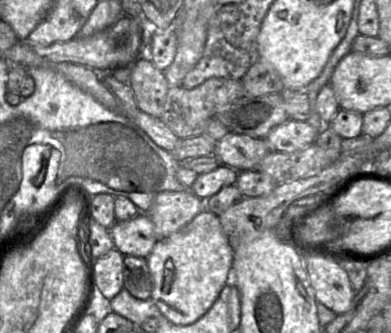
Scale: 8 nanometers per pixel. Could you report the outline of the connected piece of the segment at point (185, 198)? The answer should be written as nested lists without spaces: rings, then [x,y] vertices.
[[[191,189],[158,193],[146,212],[154,224],[158,240],[177,232],[204,211],[205,201]]]

